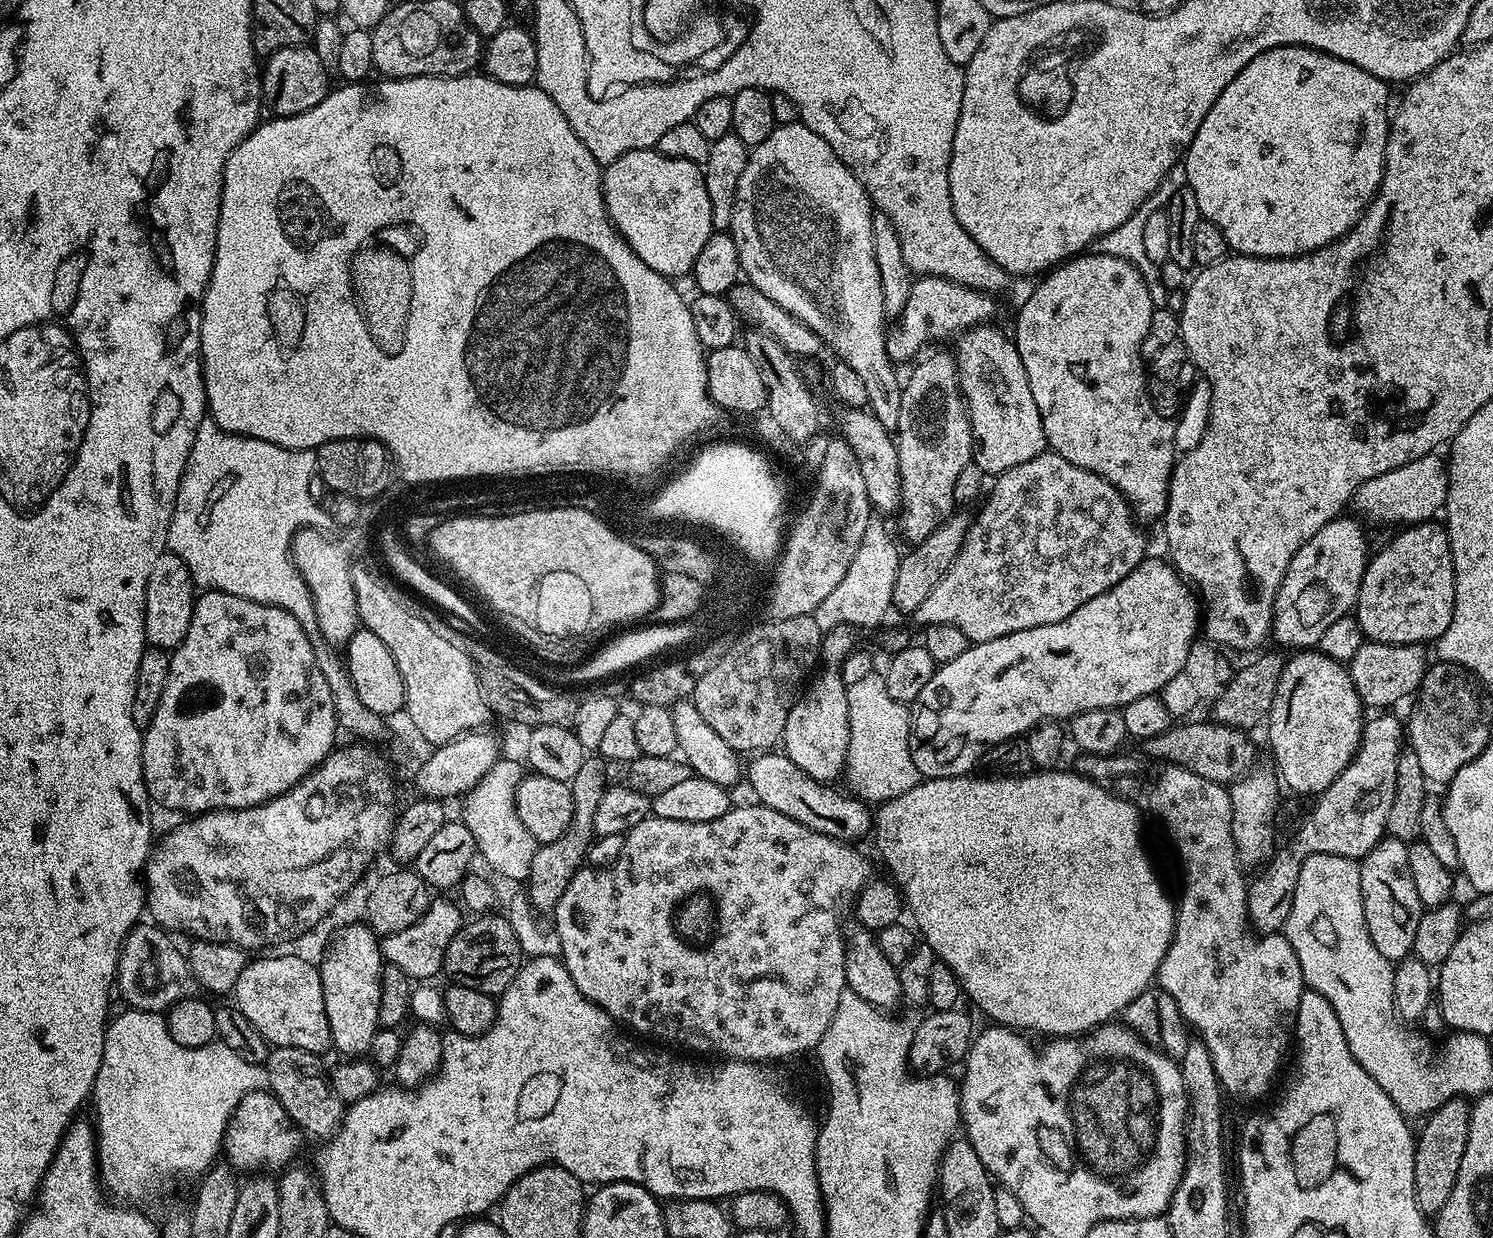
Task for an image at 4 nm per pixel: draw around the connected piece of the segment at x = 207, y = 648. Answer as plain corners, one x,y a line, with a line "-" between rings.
204,590
197,595
190,618
190,630
186,630
186,638
182,638
180,645
171,653
168,661
168,681
162,690
162,698
154,710
154,718
142,732
144,781
148,787
149,797
157,805
165,804
176,812
188,812
184,814
253,808
281,796
302,778
309,776
332,753
337,743
336,732
338,733
338,721
334,710
334,698
330,694
330,686
326,686
326,678
322,678
322,670
318,670
313,637
306,634
304,627
289,612
281,608
238,598
234,594

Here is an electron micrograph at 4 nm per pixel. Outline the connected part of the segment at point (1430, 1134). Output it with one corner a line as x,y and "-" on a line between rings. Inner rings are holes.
1464,1098
1450,1100
1423,1123
1424,1129
1416,1136
1414,1194
1424,1215
1432,1218
1446,1206
1446,1202
1450,1202
1450,1190
1454,1190
1454,1182
1458,1182
1458,1166
1462,1166
1462,1154
1470,1132
1469,1101

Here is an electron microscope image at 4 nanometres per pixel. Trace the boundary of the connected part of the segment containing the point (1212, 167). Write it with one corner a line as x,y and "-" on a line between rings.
1297,44
1290,46
1282,46
1281,48
1271,48
1262,54
1258,54
1253,58
1246,67
1236,75
1234,82
1230,82
1230,86
1226,86
1226,90
1222,90
1222,94
1218,94
1218,102
1214,102
1214,106
1210,110
1210,114
1206,114
1206,118
1202,118
1202,126
1198,126
1198,134
1194,134
1194,138
1190,142
1188,151
1182,157
1182,163
1186,170
1186,178
1188,179
1187,188
1194,190
1194,198
1198,198
1198,210
1201,217
1210,222
1214,222
1214,226
1218,226
1218,230
1222,230
1222,238
1226,238
1229,249
1233,253
1241,256
1261,256
1262,258
1290,258
1291,256
1305,256
1308,252
1313,252
1319,248
1325,248
1328,244
1333,244
1336,240
1340,240
1350,229
1360,221
1364,211
1368,209
1369,204
1376,198
1376,191
1380,188
1380,183
1384,177
1384,163
1386,162
1386,150
1388,149
1388,134
1390,131
1390,108
1388,112
1388,88
1389,85
1383,80
1379,80
1374,74
1370,74
1366,70
1362,70
1358,66
1354,66
1350,62
1346,62
1337,56
1331,56
1325,52
1320,52
1317,48
1303,48

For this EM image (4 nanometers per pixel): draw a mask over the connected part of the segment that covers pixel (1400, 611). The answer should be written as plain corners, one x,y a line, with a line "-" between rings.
1425,522
1422,524
1414,524
1405,527
1380,553
1373,555
1369,559
1367,566
1364,568
1364,577
1362,578
1362,586
1358,590
1358,598
1356,599
1356,607
1354,615
1358,626
1362,630
1365,641
1373,640
1374,642
1382,642
1383,644
1419,644
1427,645
1434,642
1442,634
1446,634
1446,626
1450,626
1450,618
1454,618
1454,598
1456,597
1456,575
1454,574
1454,566
1452,565
1452,547
1448,541
1448,529
1443,523

